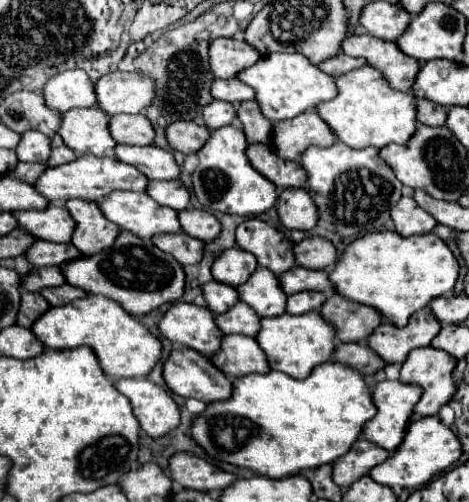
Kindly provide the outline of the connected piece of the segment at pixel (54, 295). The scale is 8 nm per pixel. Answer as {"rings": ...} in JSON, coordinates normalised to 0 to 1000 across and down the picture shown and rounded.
{"rings":[[[134,566],[134,570],[122,570],[122,574],[96,574],[96,578],[87,578],[87,590],[104,602],[104,610],[134,610],[134,606],[143,606],[151,598],[164,598],[164,594],[177,594],[186,586],[173,574]]]}

